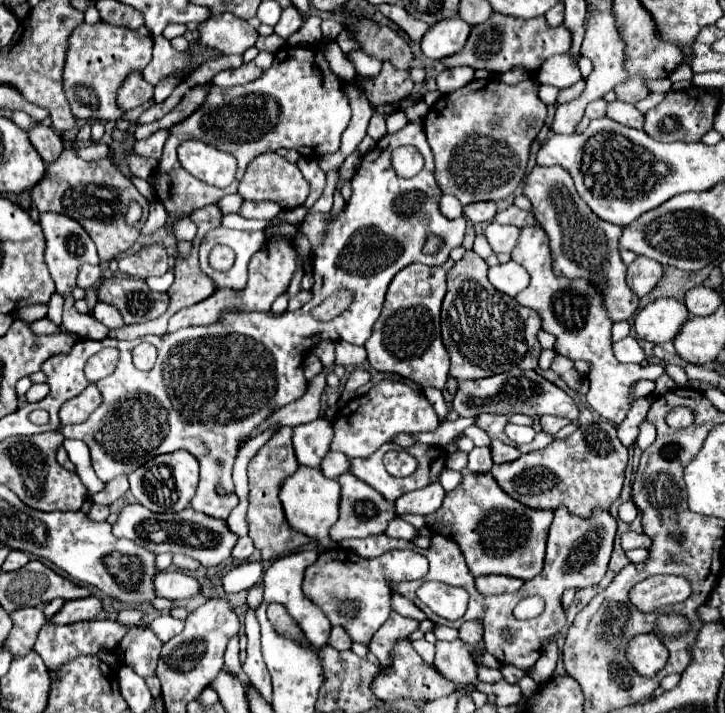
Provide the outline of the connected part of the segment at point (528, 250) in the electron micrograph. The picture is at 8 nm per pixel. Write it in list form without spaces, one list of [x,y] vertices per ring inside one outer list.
[[[525,227],[521,229],[521,239],[511,253],[511,259],[521,263],[527,273],[531,275],[531,283],[527,289],[523,289],[515,299],[519,305],[529,307],[539,313],[541,317],[541,329],[555,335],[555,351],[569,357],[571,361],[583,359],[591,365],[589,379],[589,393],[587,403],[605,419],[613,423],[623,423],[627,417],[627,411],[631,407],[629,401],[629,387],[633,381],[639,379],[657,379],[663,375],[661,365],[627,365],[619,363],[613,355],[613,341],[611,341],[611,321],[605,315],[605,309],[601,307],[601,295],[589,287],[589,283],[581,281],[569,281],[569,279],[555,279],[551,269],[551,253],[549,253],[549,239],[543,229]]]

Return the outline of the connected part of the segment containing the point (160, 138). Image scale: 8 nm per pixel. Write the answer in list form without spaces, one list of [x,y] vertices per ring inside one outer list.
[[[159,129],[151,137],[147,137],[147,139],[141,139],[141,141],[135,139],[135,143],[131,147],[131,153],[139,155],[139,157],[157,159],[161,155],[161,147],[163,147],[165,139],[167,139],[167,129]]]

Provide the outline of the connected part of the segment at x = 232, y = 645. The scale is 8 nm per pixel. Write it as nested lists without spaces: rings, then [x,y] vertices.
[[[239,635],[232,637],[224,655],[224,665],[227,671],[235,676],[243,676],[242,664],[239,660]]]

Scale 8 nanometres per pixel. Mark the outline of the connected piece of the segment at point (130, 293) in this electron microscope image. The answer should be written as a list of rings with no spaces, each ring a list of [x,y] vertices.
[[[133,277],[101,279],[97,299],[115,305],[121,311],[127,325],[155,319],[167,307],[165,293],[155,293],[147,287],[143,279]]]

